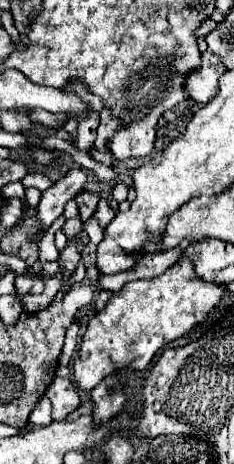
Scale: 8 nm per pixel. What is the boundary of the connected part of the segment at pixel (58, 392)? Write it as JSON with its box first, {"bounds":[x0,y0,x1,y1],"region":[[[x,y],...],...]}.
{"bounds":[45,377,81,421],"region":[[[55,377],[45,395],[53,403],[53,419],[57,419],[57,421],[65,419],[73,409],[77,409],[81,405],[81,397],[79,397],[75,385],[63,377]]]}

